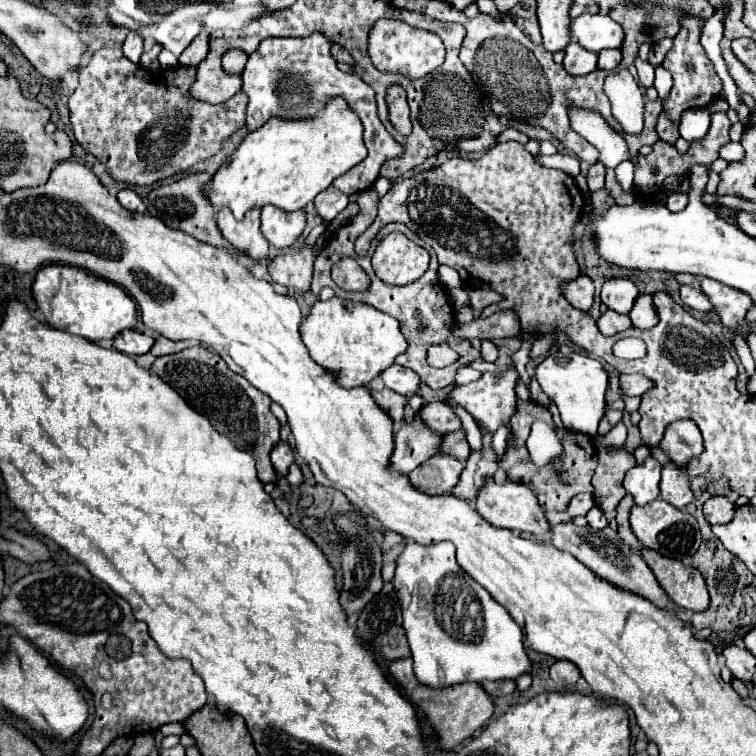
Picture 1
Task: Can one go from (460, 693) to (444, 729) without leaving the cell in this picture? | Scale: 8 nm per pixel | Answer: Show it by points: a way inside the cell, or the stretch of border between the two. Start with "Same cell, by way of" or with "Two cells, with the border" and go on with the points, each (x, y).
Same cell, by way of (455, 711)

